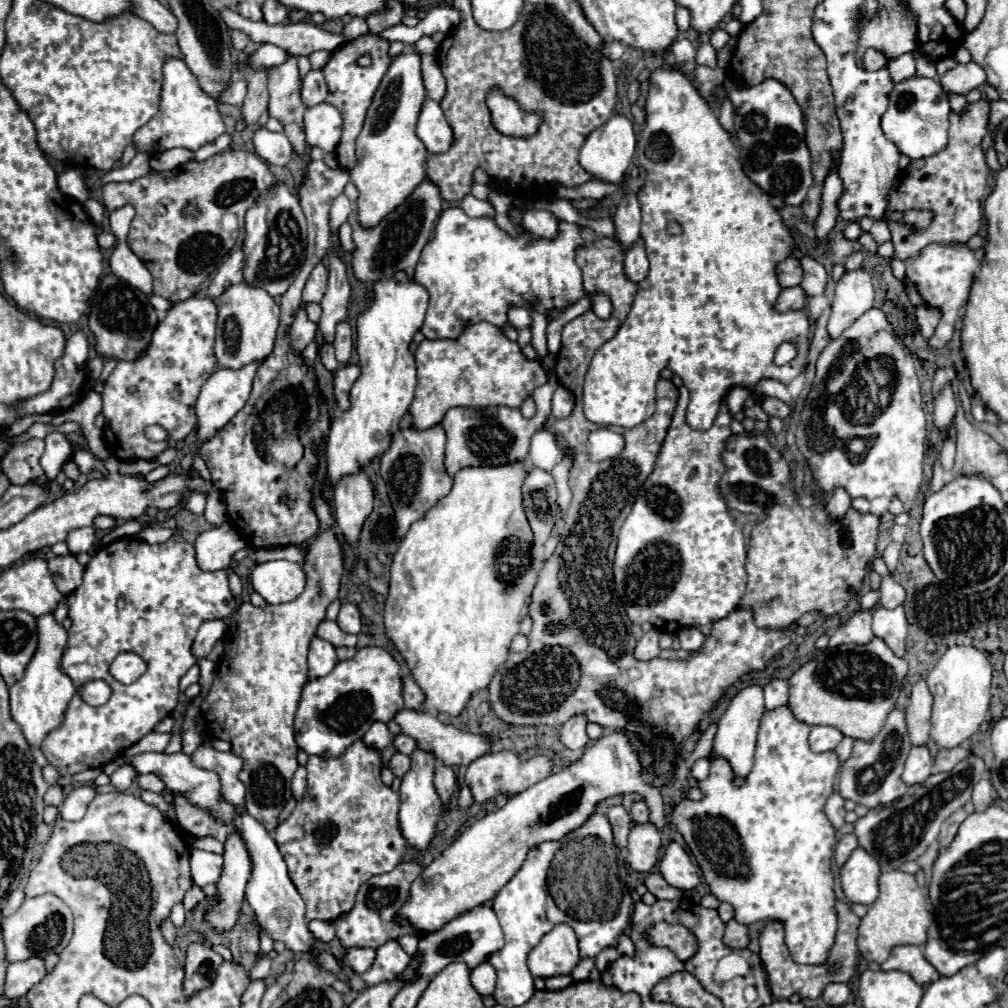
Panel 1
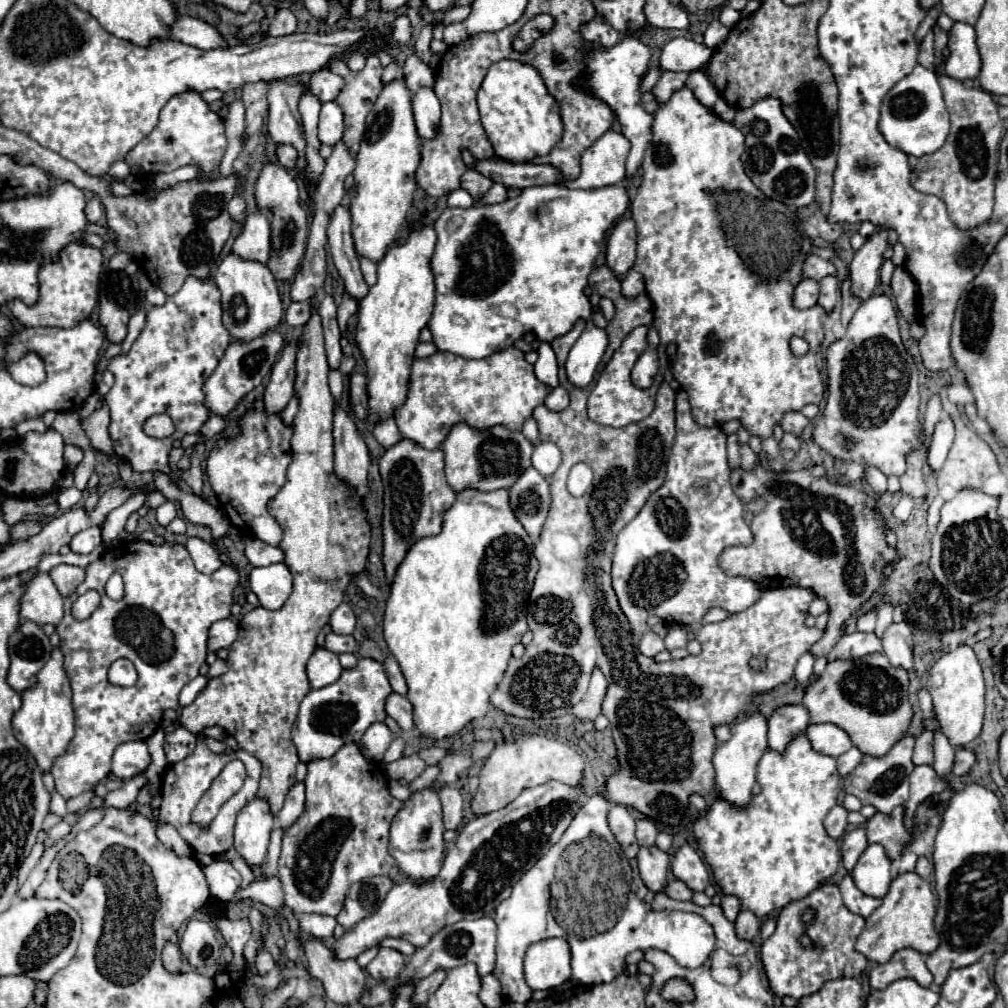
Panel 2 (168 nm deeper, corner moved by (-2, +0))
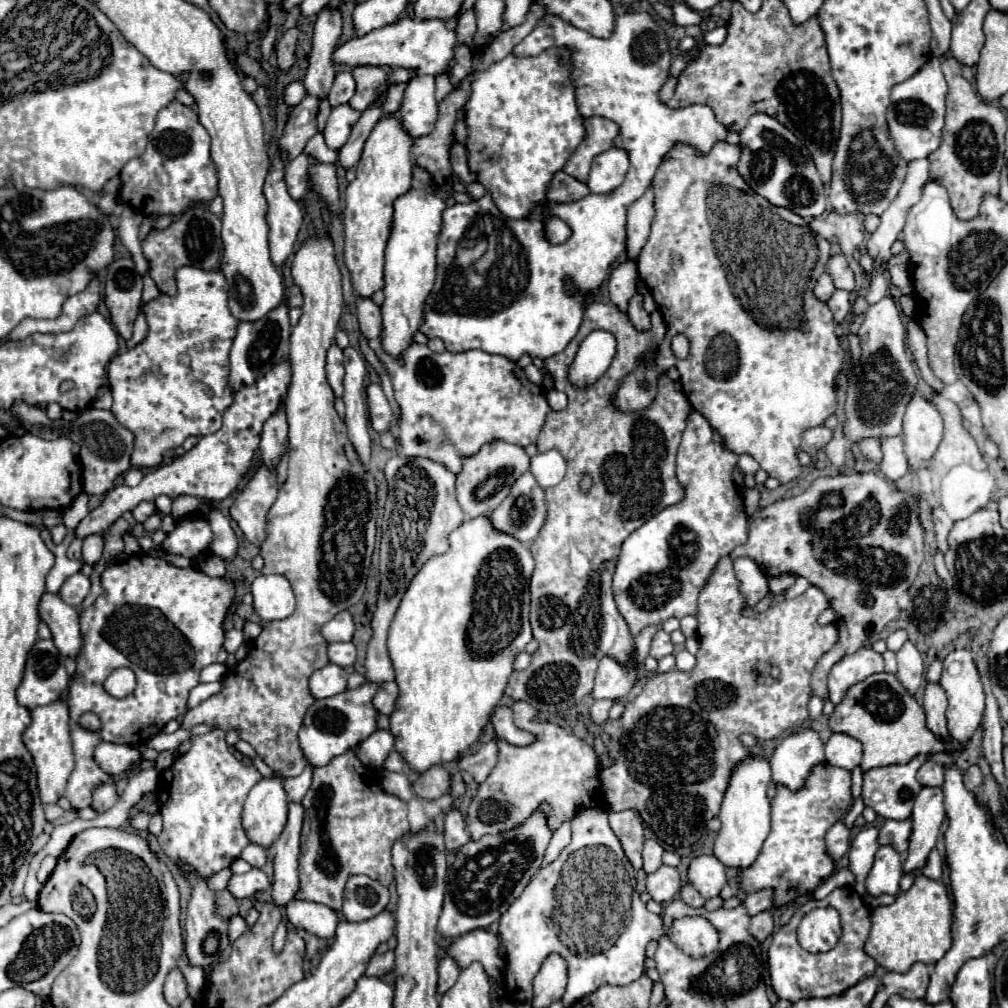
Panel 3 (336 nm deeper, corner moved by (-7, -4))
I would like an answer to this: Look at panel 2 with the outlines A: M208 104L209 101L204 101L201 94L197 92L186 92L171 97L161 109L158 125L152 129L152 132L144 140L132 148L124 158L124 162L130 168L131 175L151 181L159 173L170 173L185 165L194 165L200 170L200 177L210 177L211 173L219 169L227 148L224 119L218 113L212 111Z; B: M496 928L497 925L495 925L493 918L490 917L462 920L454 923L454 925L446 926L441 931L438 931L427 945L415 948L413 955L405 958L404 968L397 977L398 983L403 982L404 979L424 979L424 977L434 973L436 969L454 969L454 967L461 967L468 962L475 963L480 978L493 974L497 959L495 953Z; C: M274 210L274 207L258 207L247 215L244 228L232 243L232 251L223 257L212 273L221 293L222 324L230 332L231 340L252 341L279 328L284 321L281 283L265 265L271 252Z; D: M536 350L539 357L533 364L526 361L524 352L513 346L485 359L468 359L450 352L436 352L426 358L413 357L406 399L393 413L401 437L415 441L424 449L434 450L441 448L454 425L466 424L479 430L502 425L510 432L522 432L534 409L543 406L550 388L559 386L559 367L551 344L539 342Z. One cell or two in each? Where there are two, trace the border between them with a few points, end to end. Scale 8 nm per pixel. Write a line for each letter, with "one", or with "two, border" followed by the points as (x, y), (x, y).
A: one
B: one
C: two, border (232, 249), (243, 257), (258, 260), (264, 264)
D: two, border (533, 364), (533, 373), (549, 388)

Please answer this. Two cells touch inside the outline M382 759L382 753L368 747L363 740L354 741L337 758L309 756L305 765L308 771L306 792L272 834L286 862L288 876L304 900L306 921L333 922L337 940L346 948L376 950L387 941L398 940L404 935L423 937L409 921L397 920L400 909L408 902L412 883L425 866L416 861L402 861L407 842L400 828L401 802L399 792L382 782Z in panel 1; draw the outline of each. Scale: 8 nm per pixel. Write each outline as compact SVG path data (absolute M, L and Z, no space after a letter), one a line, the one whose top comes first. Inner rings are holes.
M363 740L354 741L337 758L309 756L305 765L308 771L306 792L272 834L286 862L288 876L304 900L306 921L334 922L349 913L356 903L358 890L368 879L389 873L403 860L407 842L400 828L399 792L382 782L382 759L382 753L368 747Z
M401 861L395 869L384 873L383 875L375 875L368 879L358 890L356 903L349 913L343 914L333 922L337 940L342 946L364 947L370 949L378 949L387 941L398 940L404 935L412 935L418 938L423 937L423 933L418 931L409 921L397 920L400 909L406 905L410 896L410 889L414 880L422 873L425 866L416 861Z

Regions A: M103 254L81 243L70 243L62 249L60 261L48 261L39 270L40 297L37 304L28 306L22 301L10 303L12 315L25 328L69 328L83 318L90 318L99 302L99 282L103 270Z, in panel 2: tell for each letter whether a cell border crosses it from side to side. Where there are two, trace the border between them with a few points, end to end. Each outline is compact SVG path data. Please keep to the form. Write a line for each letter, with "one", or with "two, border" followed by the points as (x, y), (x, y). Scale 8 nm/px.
A: one

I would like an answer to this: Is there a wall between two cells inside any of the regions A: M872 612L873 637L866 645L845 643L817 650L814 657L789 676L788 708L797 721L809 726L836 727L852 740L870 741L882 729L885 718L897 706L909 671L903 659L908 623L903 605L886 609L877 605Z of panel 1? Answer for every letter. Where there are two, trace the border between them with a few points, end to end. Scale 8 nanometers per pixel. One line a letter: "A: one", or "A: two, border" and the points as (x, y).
A: two, border (875, 636), (878, 636), (893, 652), (902, 658)

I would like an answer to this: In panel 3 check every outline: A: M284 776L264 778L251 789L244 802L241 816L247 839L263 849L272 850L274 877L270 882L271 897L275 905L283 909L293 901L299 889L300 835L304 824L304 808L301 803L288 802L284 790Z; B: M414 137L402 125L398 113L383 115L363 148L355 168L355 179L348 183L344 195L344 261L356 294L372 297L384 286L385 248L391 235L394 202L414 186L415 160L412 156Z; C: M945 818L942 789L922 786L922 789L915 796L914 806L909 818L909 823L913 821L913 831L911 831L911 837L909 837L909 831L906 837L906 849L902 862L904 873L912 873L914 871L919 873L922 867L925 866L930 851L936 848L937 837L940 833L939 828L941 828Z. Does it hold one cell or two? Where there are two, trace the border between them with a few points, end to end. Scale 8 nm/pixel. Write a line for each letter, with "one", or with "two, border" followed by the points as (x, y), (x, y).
A: two, border (288, 802), (286, 821), (272, 848)
B: one
C: one

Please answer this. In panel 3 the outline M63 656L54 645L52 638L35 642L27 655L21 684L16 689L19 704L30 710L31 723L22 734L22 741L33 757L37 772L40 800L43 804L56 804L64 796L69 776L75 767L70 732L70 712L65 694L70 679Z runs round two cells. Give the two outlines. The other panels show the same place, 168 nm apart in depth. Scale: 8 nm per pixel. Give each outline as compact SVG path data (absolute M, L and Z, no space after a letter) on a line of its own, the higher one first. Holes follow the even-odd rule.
M38 638L29 650L21 684L16 689L19 704L33 710L65 697L72 677L62 659L52 638Z
M62 697L51 704L40 705L30 710L30 715L31 723L23 731L22 741L33 757L41 802L56 804L57 800L64 796L69 776L75 767L67 700Z

